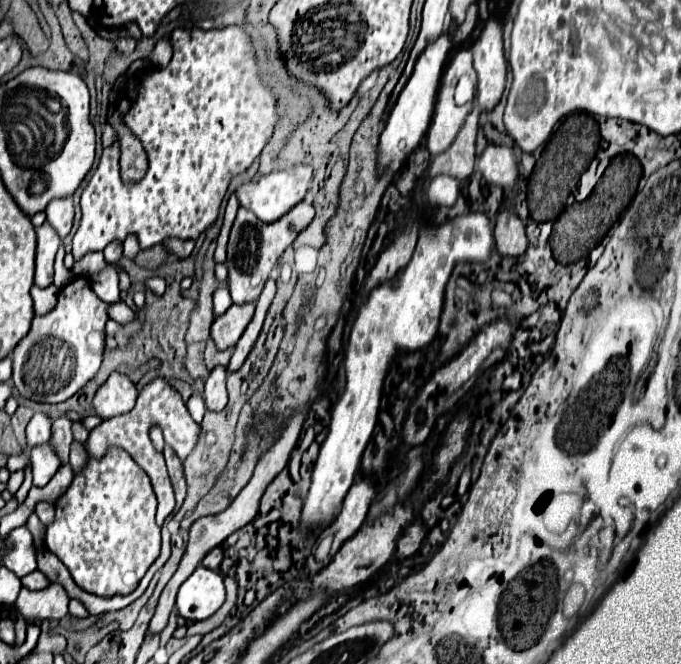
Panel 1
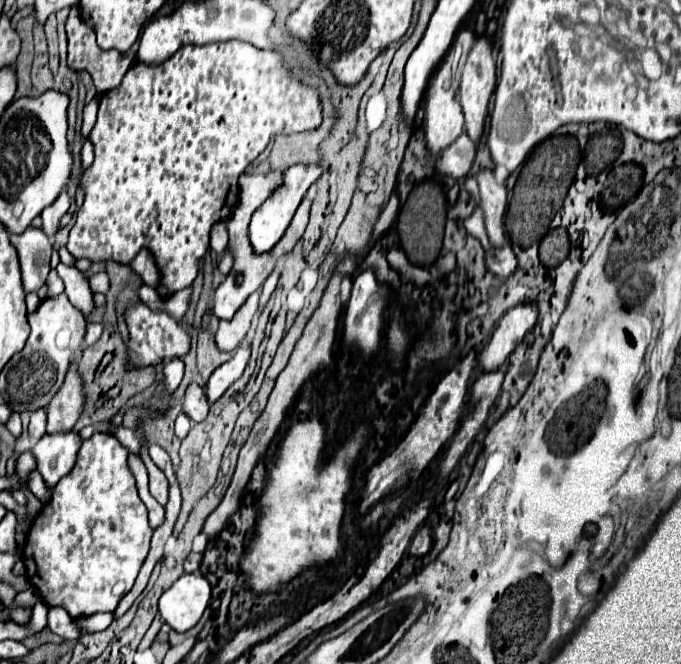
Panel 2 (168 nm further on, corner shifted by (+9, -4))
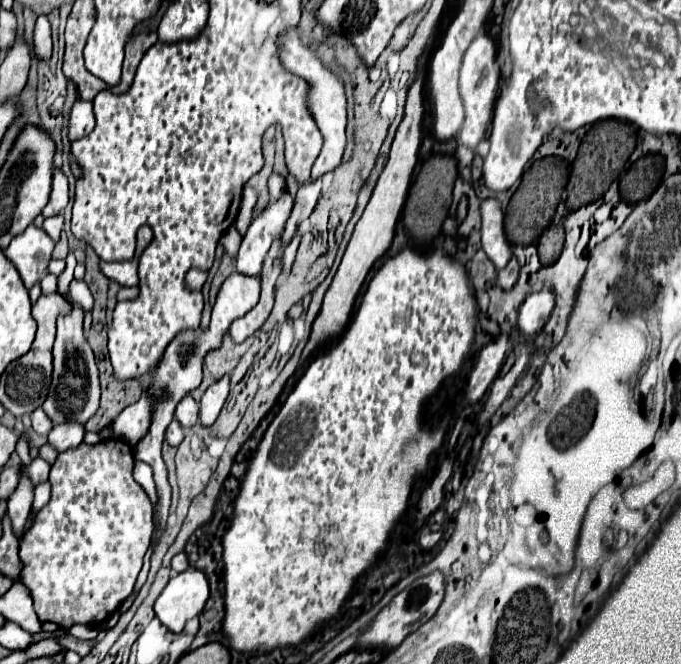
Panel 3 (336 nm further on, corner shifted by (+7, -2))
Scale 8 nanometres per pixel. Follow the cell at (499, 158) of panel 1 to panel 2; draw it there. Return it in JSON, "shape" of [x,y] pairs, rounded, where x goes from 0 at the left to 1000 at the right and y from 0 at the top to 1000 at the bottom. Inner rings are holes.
{"shape":[[[706,255],[698,264],[703,276],[706,312],[712,321],[712,342],[724,372],[736,372],[742,366],[742,315],[744,315],[744,285],[742,279],[730,276],[721,255]]]}

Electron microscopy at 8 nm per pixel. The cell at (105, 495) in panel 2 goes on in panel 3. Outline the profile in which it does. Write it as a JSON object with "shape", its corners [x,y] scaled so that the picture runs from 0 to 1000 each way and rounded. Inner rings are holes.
{"shape":[[[172,661],[148,664],[142,670],[122,667],[122,670],[110,673],[110,676],[98,676],[93,682],[87,682],[84,694],[78,697],[75,715],[72,715],[72,724],[78,730],[75,755],[54,773],[46,797],[28,812],[28,842],[34,848],[34,857],[28,863],[28,875],[43,887],[46,902],[48,902],[48,917],[51,917],[51,923],[54,923],[60,938],[75,935],[75,938],[84,938],[90,944],[104,944],[104,941],[113,941],[113,938],[148,941],[166,920],[175,917],[175,911],[184,905],[184,899],[192,896],[192,890],[198,884],[198,875],[201,875],[201,866],[204,866],[207,851],[210,851],[210,836],[219,827],[222,803],[225,803],[225,764],[222,764],[219,748],[207,736],[207,730],[195,721],[195,700],[198,700],[195,676],[184,664],[172,664]]]}

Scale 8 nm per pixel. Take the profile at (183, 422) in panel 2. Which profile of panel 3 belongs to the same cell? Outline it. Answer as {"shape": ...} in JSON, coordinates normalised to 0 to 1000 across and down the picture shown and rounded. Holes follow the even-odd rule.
{"shape":[[[257,631],[251,634],[251,640],[248,640],[245,649],[242,649],[242,664],[245,664],[251,673],[260,673],[263,664],[269,664],[269,646],[266,646],[266,640],[263,640]]]}

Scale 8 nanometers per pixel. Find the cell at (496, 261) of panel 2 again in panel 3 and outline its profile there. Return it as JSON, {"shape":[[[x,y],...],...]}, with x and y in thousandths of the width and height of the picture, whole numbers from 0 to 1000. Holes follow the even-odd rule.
{"shape":[[[753,387],[753,390],[747,393],[747,399],[744,399],[739,408],[733,408],[730,420],[733,420],[733,429],[736,429],[742,438],[747,438],[747,435],[753,435],[753,429],[759,426],[759,417],[762,417],[762,396],[759,396],[759,390]]]}

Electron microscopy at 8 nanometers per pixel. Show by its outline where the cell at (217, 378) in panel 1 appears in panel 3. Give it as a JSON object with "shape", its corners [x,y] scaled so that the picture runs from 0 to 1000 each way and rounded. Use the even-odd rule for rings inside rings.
{"shape":[[[280,595],[269,598],[269,601],[263,604],[260,616],[257,616],[257,631],[263,634],[263,640],[266,640],[269,646],[283,643],[283,640],[289,637],[289,631],[292,631],[292,607],[289,607]]]}

